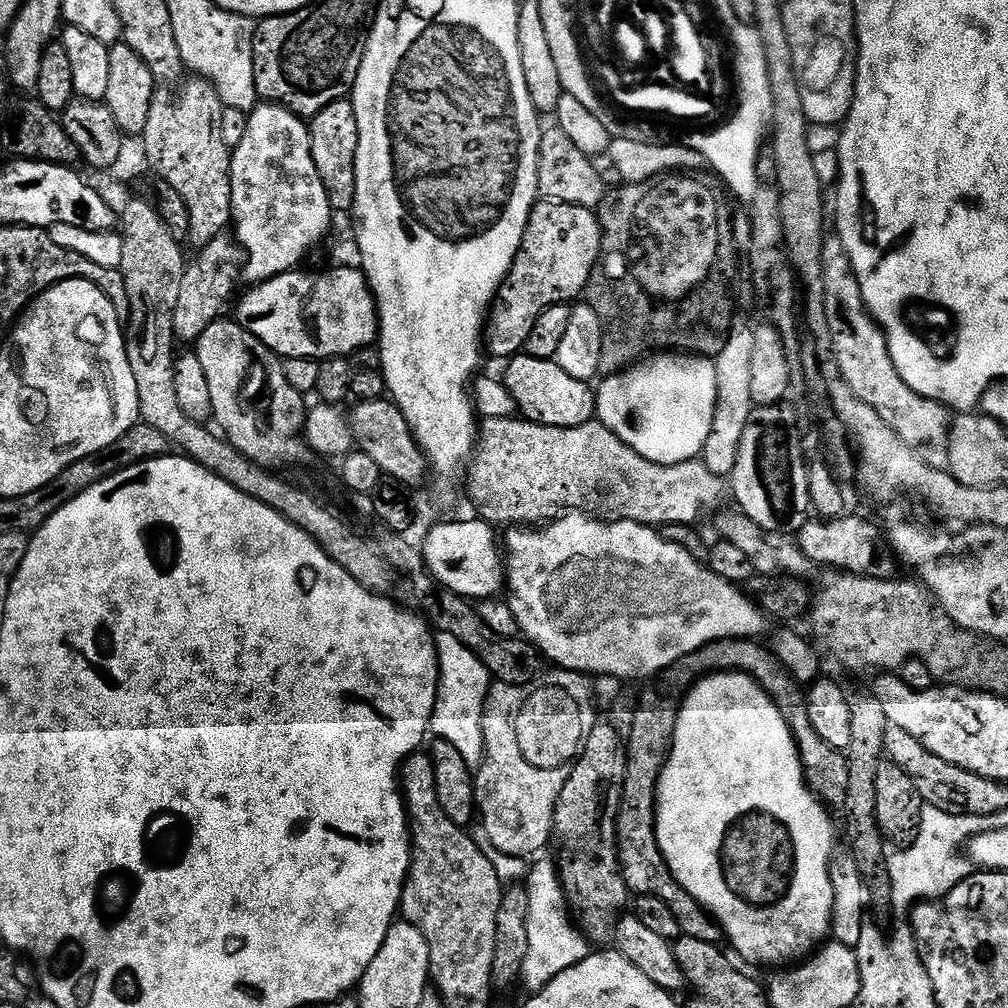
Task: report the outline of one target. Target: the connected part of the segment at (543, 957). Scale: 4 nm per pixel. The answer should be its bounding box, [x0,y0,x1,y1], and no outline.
[520,857,590,994]

